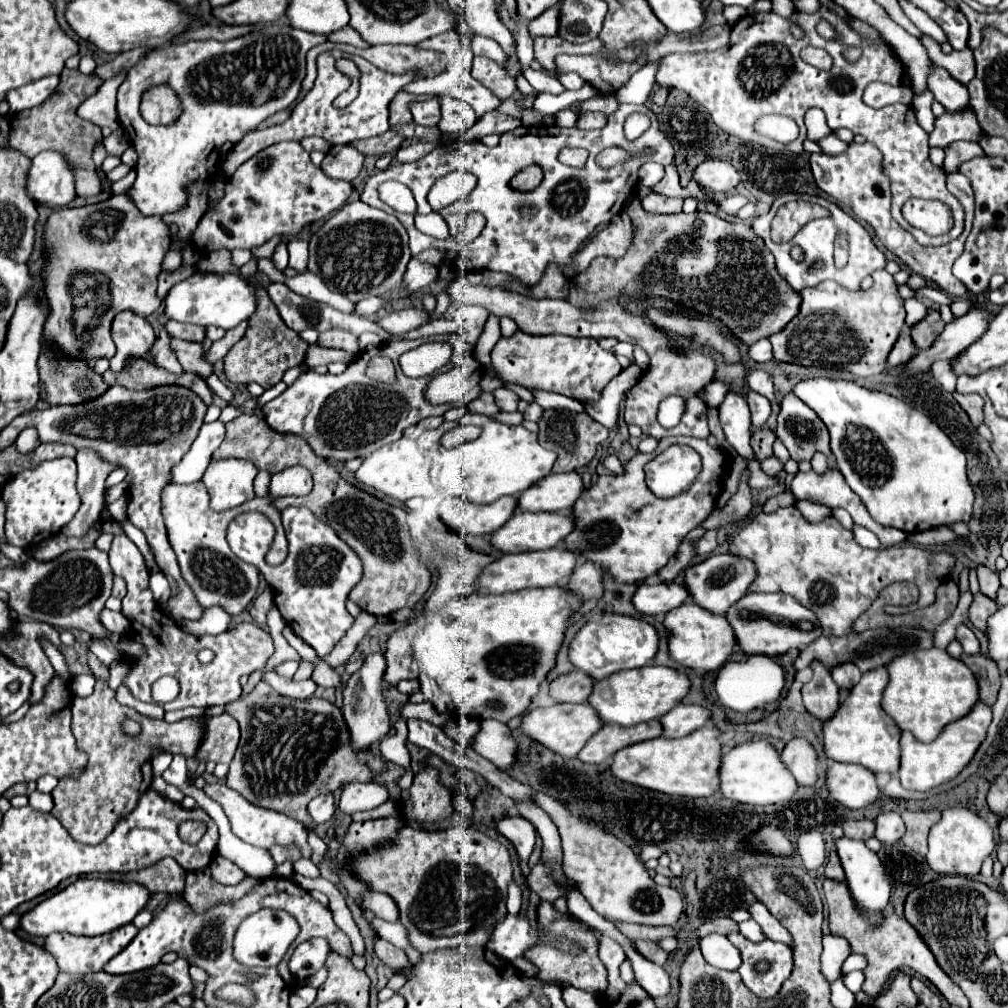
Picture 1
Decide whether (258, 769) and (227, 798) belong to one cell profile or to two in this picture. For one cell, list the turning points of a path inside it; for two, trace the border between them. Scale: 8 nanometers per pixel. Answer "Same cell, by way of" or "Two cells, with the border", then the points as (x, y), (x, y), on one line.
Two cells, with the border (225, 783), (231, 789), (238, 791), (247, 801), (250, 801), (250, 804), (278, 811), (284, 816), (292, 817), (305, 824), (308, 830)

